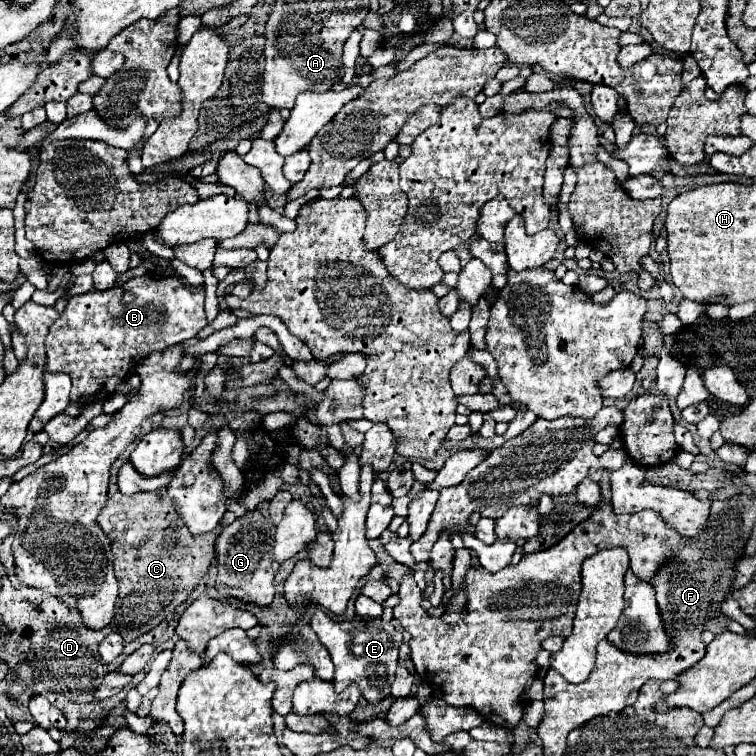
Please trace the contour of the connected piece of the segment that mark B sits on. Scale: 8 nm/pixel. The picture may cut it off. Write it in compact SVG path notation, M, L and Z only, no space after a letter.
M141 276L129 280L121 288L111 288L107 292L87 292L73 296L65 312L49 328L45 350L47 350L47 370L65 372L73 380L71 400L81 404L99 402L111 396L111 390L123 382L127 372L141 362L153 350L165 350L173 344L195 338L207 326L205 322L205 294L193 290L177 276Z

